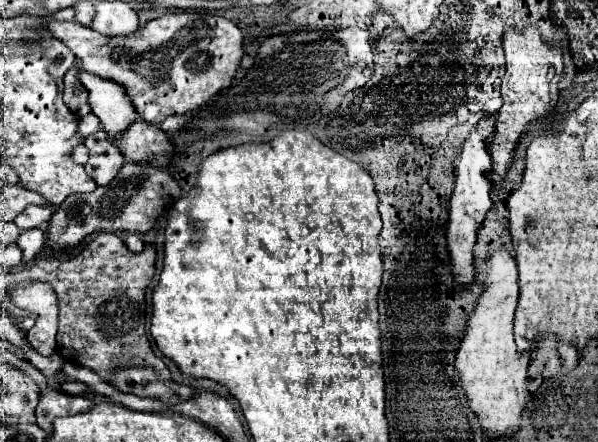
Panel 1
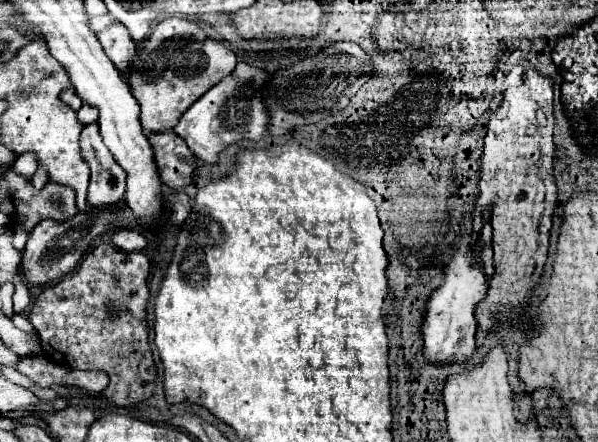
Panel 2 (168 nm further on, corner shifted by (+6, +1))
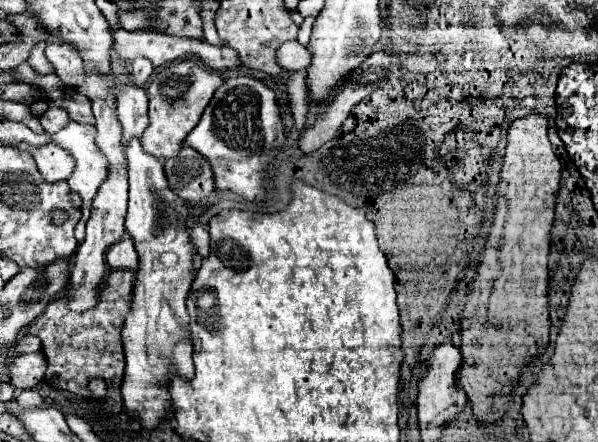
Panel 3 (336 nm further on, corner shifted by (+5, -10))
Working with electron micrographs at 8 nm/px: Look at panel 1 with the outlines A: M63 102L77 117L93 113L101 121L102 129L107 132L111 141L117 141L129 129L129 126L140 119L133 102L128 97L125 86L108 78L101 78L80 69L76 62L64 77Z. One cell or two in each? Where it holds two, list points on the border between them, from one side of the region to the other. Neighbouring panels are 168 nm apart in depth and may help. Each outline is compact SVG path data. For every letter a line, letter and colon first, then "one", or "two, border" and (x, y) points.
A: two, border (80, 69), (77, 80), (87, 92), (88, 106), (91, 112)

